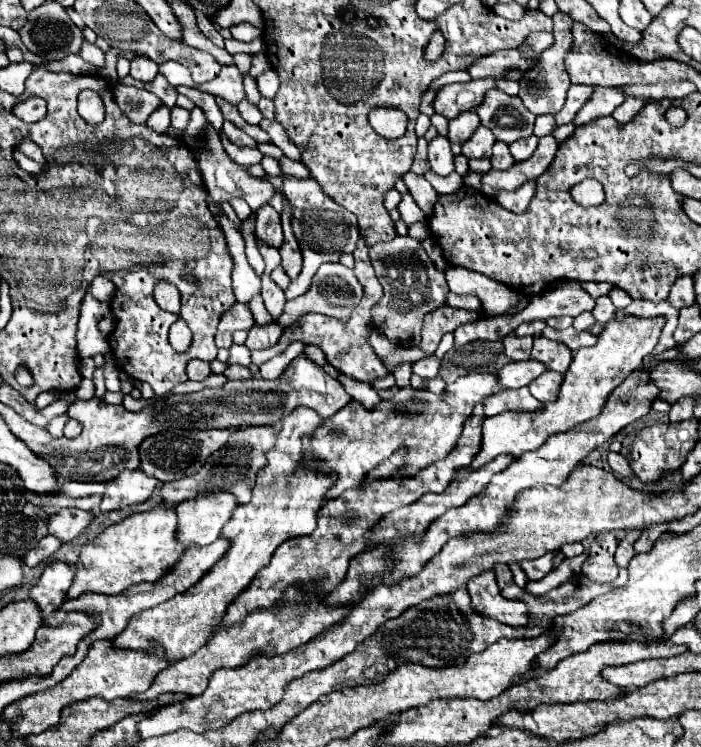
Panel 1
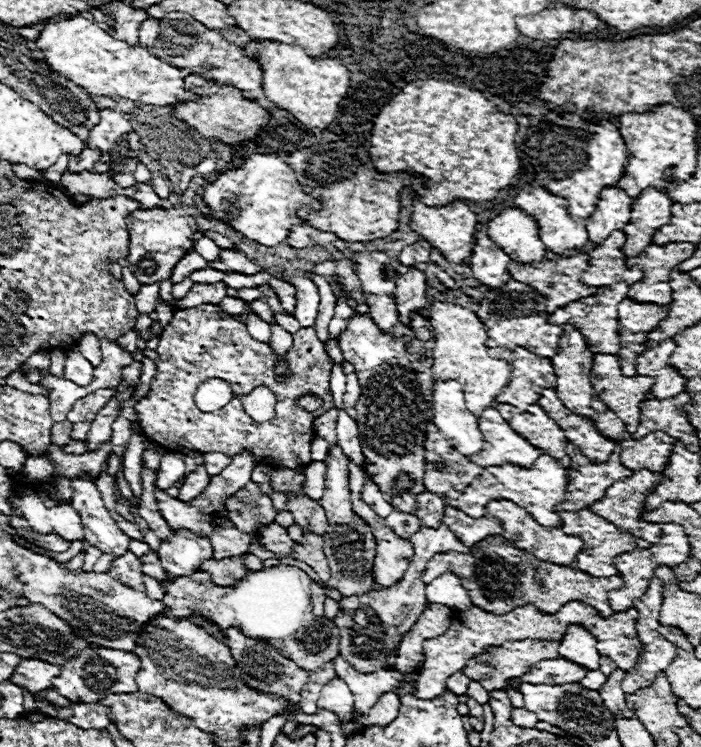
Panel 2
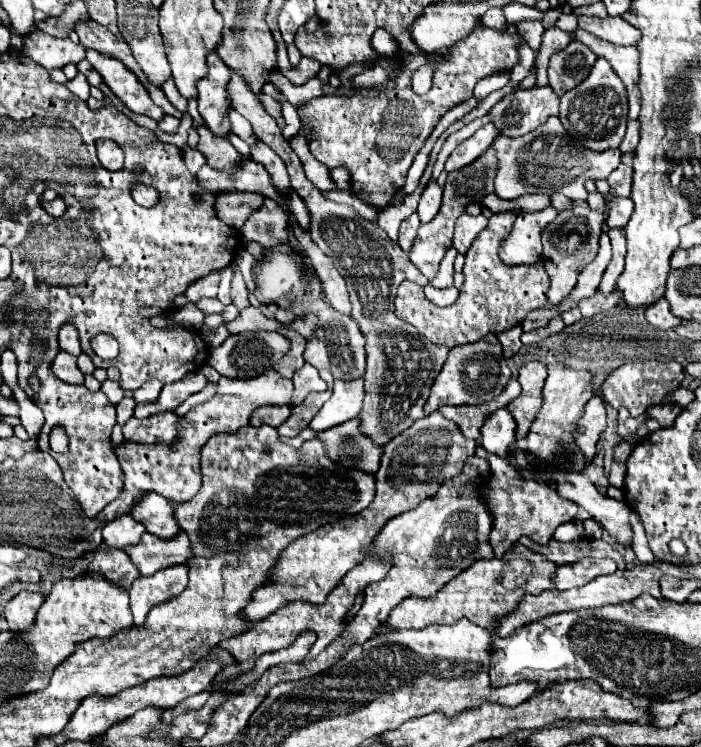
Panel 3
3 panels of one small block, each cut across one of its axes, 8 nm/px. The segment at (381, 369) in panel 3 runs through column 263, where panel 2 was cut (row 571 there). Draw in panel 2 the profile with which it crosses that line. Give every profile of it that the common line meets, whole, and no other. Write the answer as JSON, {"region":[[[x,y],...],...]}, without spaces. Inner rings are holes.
{"region":[[[126,552],[122,556],[118,556],[110,568],[108,574],[116,580],[120,580],[124,586],[128,588],[136,588],[138,592],[144,592],[144,584],[142,584],[142,570],[140,570],[142,562],[138,556],[134,556],[132,552]]]}

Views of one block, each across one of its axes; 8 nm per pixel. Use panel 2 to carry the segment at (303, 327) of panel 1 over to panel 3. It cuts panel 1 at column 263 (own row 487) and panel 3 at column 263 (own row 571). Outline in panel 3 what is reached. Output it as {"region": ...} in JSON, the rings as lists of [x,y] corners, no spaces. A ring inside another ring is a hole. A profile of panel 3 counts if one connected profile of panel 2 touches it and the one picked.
{"region":[[[268,370],[256,378],[238,380],[222,376],[218,380],[218,392],[206,404],[192,408],[184,416],[184,424],[180,424],[180,442],[176,448],[152,448],[144,444],[120,444],[114,446],[114,454],[120,460],[124,472],[124,484],[136,484],[136,498],[144,492],[158,492],[170,502],[190,500],[200,490],[200,448],[206,440],[216,432],[238,432],[248,424],[252,412],[260,406],[284,406],[292,400],[294,386],[292,380],[280,376],[276,370]]]}

